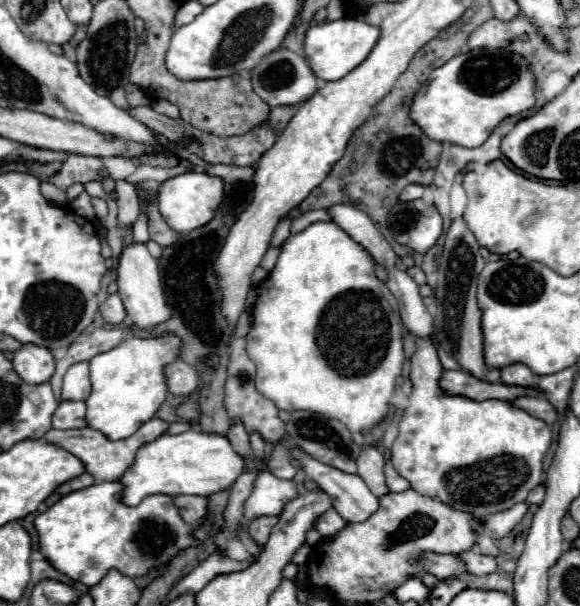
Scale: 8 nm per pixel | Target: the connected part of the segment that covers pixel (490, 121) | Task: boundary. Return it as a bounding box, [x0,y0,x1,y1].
[409,50,535,148]

